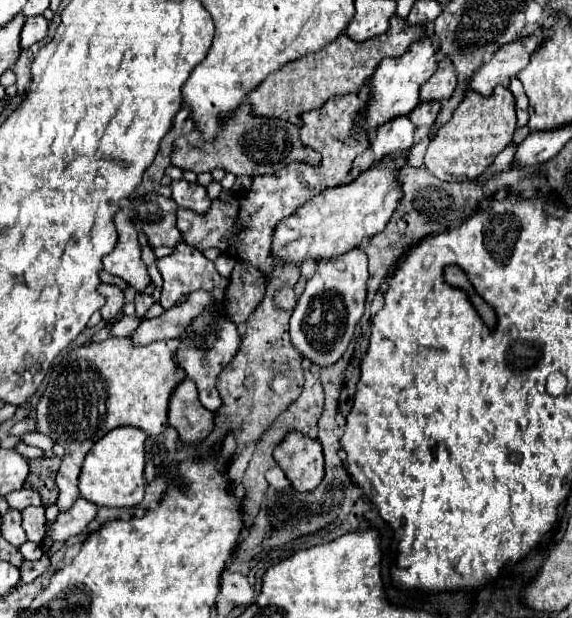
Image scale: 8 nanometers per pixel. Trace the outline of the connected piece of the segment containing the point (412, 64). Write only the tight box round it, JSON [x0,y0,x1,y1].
[363,38,439,130]

